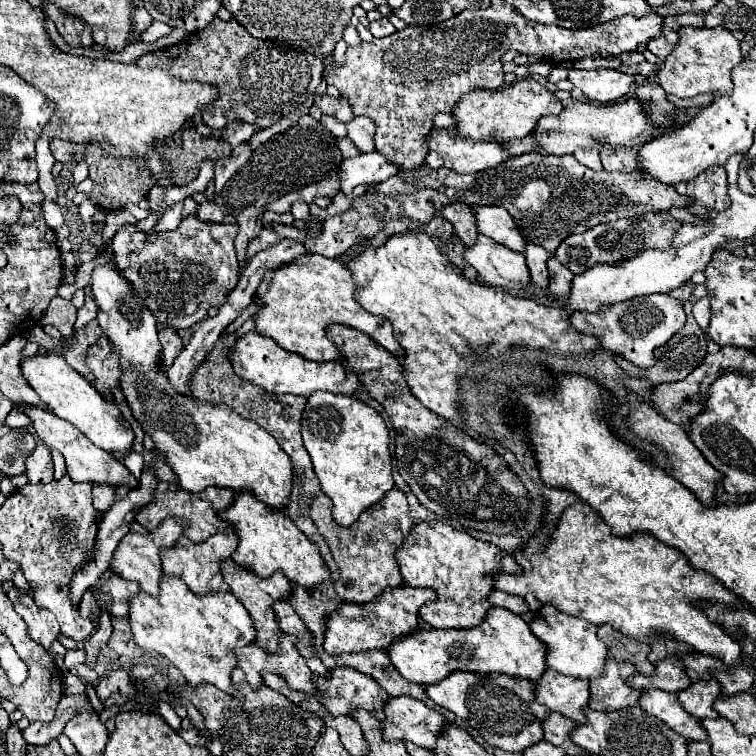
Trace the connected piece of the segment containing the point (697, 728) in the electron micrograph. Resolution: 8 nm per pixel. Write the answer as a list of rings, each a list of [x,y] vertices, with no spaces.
[[[651,688],[651,690],[643,692],[639,706],[645,712],[663,720],[669,728],[673,728],[683,738],[693,740],[693,742],[707,740],[707,734],[703,732],[703,724],[699,720],[695,720],[695,716],[691,716],[689,712],[683,710],[683,706],[677,700],[677,694],[667,694],[663,690]]]

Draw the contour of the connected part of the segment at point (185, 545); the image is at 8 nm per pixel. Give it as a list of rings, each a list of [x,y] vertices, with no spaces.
[[[233,530],[217,532],[203,544],[193,544],[187,538],[179,538],[175,548],[161,552],[163,554],[163,574],[179,576],[185,584],[189,584],[191,592],[195,592],[197,596],[209,594],[209,592],[229,592],[229,586],[225,584],[221,576],[221,564],[231,558],[231,554],[237,550],[237,544],[239,544],[239,538]]]

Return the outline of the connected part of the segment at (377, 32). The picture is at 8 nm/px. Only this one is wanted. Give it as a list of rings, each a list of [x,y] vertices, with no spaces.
[[[381,18],[381,20],[377,20],[377,22],[371,22],[371,24],[369,24],[369,30],[371,30],[371,34],[373,34],[375,38],[383,38],[383,36],[391,36],[397,28],[395,28],[387,18]]]

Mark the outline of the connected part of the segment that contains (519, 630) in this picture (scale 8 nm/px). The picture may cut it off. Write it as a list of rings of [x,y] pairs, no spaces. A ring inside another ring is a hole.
[[[491,608],[487,612],[485,620],[471,630],[435,630],[435,628],[431,628],[431,630],[419,630],[415,634],[403,636],[391,644],[387,654],[393,662],[393,666],[399,670],[399,674],[405,680],[419,682],[423,686],[435,684],[455,670],[469,670],[469,672],[477,672],[477,674],[499,672],[499,674],[525,678],[525,680],[533,680],[533,682],[539,680],[539,676],[547,670],[547,666],[545,666],[547,650],[543,648],[543,644],[539,644],[539,640],[535,640],[535,634],[531,632],[529,624],[519,614],[513,614],[505,608]]]

